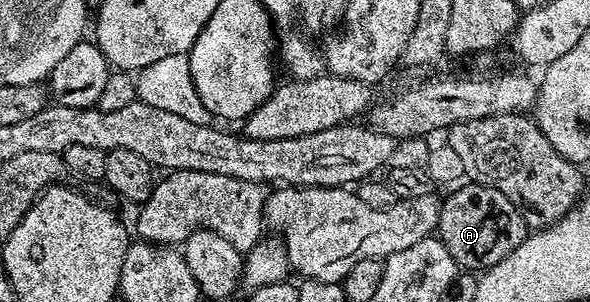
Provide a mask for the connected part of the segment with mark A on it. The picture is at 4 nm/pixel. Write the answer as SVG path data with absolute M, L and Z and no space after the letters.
M474 181L464 185L457 185L453 189L457 190L441 201L436 234L440 242L446 244L446 252L454 256L457 267L468 272L483 272L498 264L498 260L506 260L506 256L527 238L528 227L523 211L506 200L502 192Z

